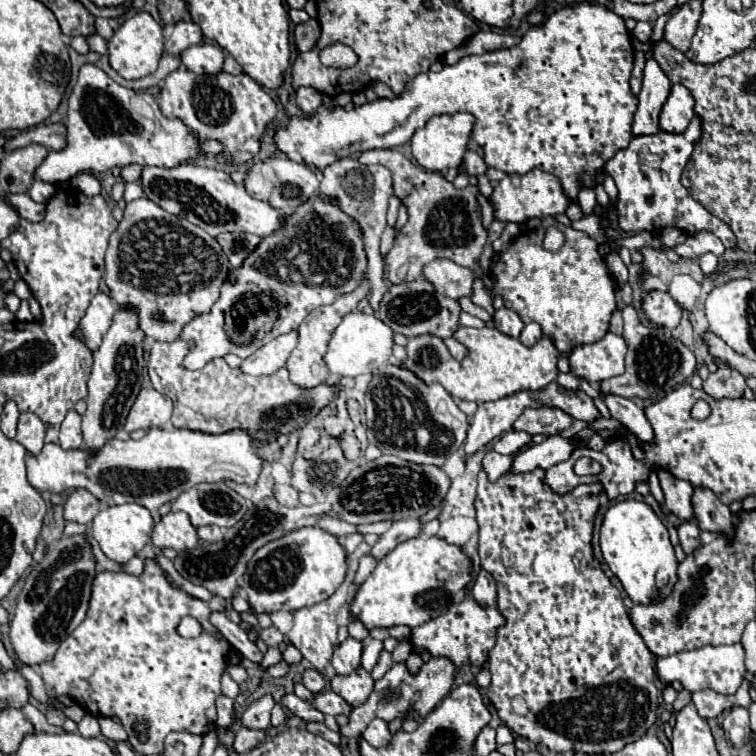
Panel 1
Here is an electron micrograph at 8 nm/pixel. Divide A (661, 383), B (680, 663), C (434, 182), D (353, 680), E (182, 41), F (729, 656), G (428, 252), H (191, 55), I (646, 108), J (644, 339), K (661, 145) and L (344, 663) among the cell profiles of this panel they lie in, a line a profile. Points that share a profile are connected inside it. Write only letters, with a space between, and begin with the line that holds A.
A J
B F
C G
D
E
H
I
K
L

